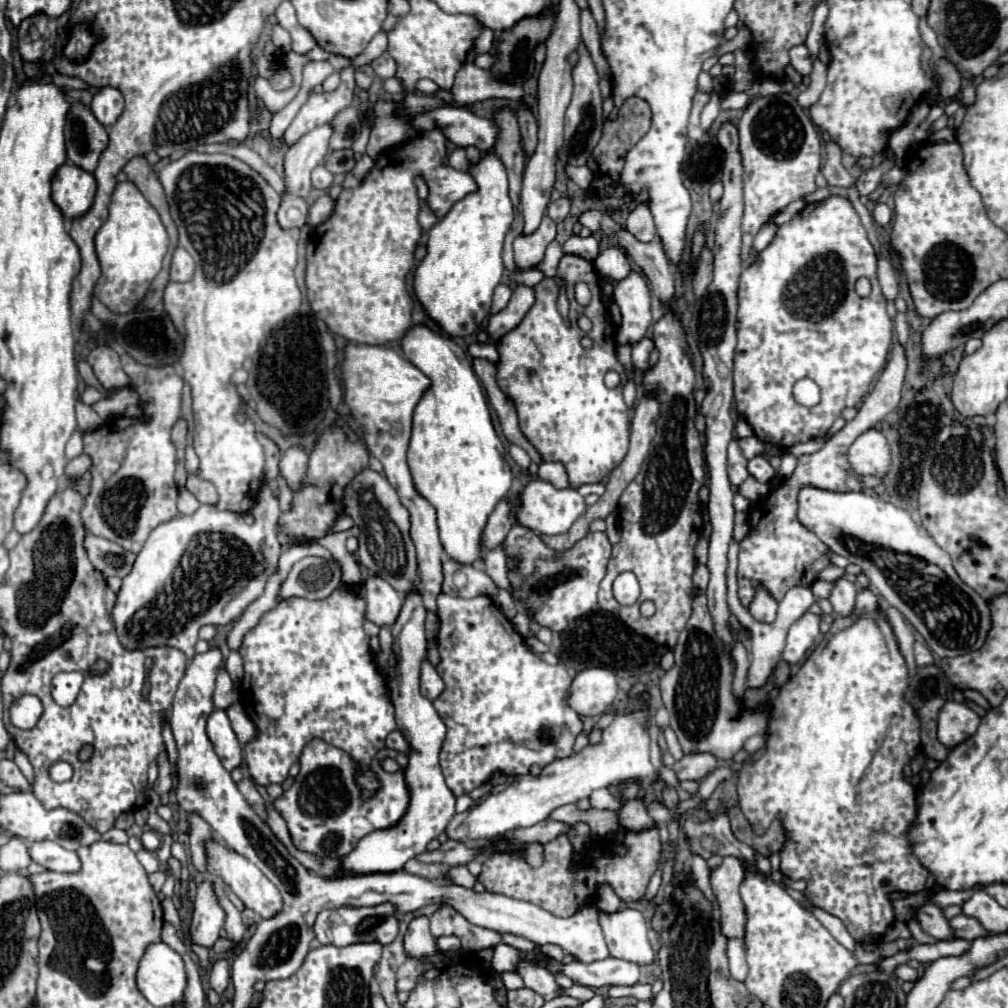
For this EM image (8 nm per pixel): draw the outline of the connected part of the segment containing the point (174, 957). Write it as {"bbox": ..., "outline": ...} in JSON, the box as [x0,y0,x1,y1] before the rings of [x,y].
{"bbox":[136,941,186,1005],"outline":[[[164,941],[150,943],[138,963],[136,983],[152,1005],[184,1005],[186,971],[182,957]]]}

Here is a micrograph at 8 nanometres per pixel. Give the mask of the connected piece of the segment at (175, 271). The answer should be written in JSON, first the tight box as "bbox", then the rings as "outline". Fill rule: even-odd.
{"bbox":[170,247,194,281],"outline":[[[178,247],[172,255],[170,279],[172,281],[190,281],[192,275],[194,275],[194,259],[188,255],[186,249]]]}

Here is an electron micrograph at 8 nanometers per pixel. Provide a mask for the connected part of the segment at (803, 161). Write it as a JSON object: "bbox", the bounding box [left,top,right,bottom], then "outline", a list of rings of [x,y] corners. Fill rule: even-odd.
{"bbox":[738,93,822,235],"outline":[[[790,93],[754,97],[738,121],[738,131],[744,161],[742,231],[756,235],[774,213],[816,191],[814,177],[820,173],[822,165],[822,139],[808,113]]]}

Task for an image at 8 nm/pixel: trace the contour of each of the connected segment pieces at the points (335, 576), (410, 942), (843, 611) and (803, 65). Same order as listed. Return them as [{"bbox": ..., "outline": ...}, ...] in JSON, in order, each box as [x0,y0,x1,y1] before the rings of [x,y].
[{"bbox":[278,557,342,599],"outline":[[[304,557],[294,563],[292,571],[280,587],[278,599],[326,599],[334,589],[340,587],[340,577],[342,569],[338,563],[328,563],[320,557]]]},{"bbox":[404,917,438,957],"outline":[[[414,917],[408,925],[408,931],[404,935],[404,949],[412,957],[424,957],[424,955],[434,955],[438,953],[434,937],[430,933],[428,917]]]},{"bbox":[828,577,858,617],"outline":[[[846,577],[836,579],[836,587],[828,597],[832,607],[834,607],[834,615],[836,617],[852,615],[854,605],[856,605],[856,595],[858,595],[858,587],[856,587],[854,581],[850,581]]]},{"bbox":[790,45,812,75],"outline":[[[796,45],[790,49],[790,63],[800,75],[810,75],[812,71],[812,61],[806,45]]]}]

